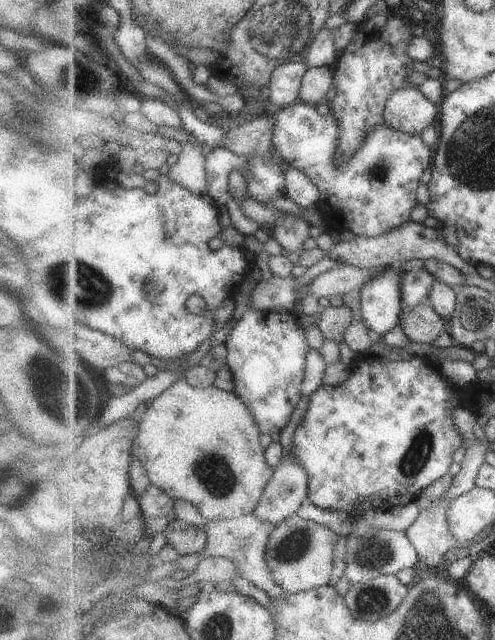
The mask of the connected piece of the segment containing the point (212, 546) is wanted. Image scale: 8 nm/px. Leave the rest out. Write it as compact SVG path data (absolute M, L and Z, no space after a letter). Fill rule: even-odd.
M246 514L227 520L202 518L202 526L208 536L208 545L199 553L200 558L208 556L222 556L237 563L239 570L252 584L268 593L268 597L275 598L284 592L280 584L272 579L266 558L265 547L268 537L276 525L270 522L261 522L254 514Z

